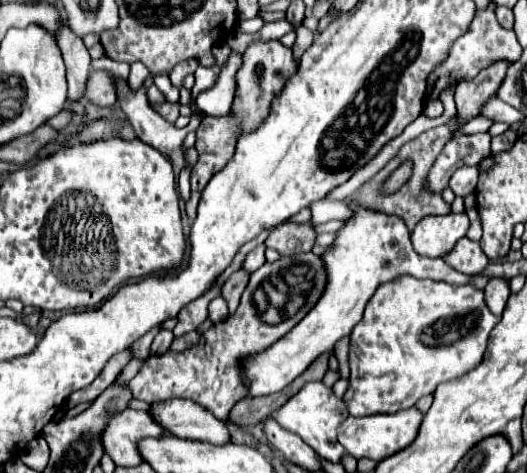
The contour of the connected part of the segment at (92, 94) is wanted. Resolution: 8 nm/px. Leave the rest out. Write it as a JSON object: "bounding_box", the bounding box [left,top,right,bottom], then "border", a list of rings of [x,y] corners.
{"bounding_box":[84,71,118,107],"border":[[[92,71],[86,81],[84,97],[86,101],[96,103],[100,107],[118,105],[118,97],[114,91],[114,75],[108,71]]]}

